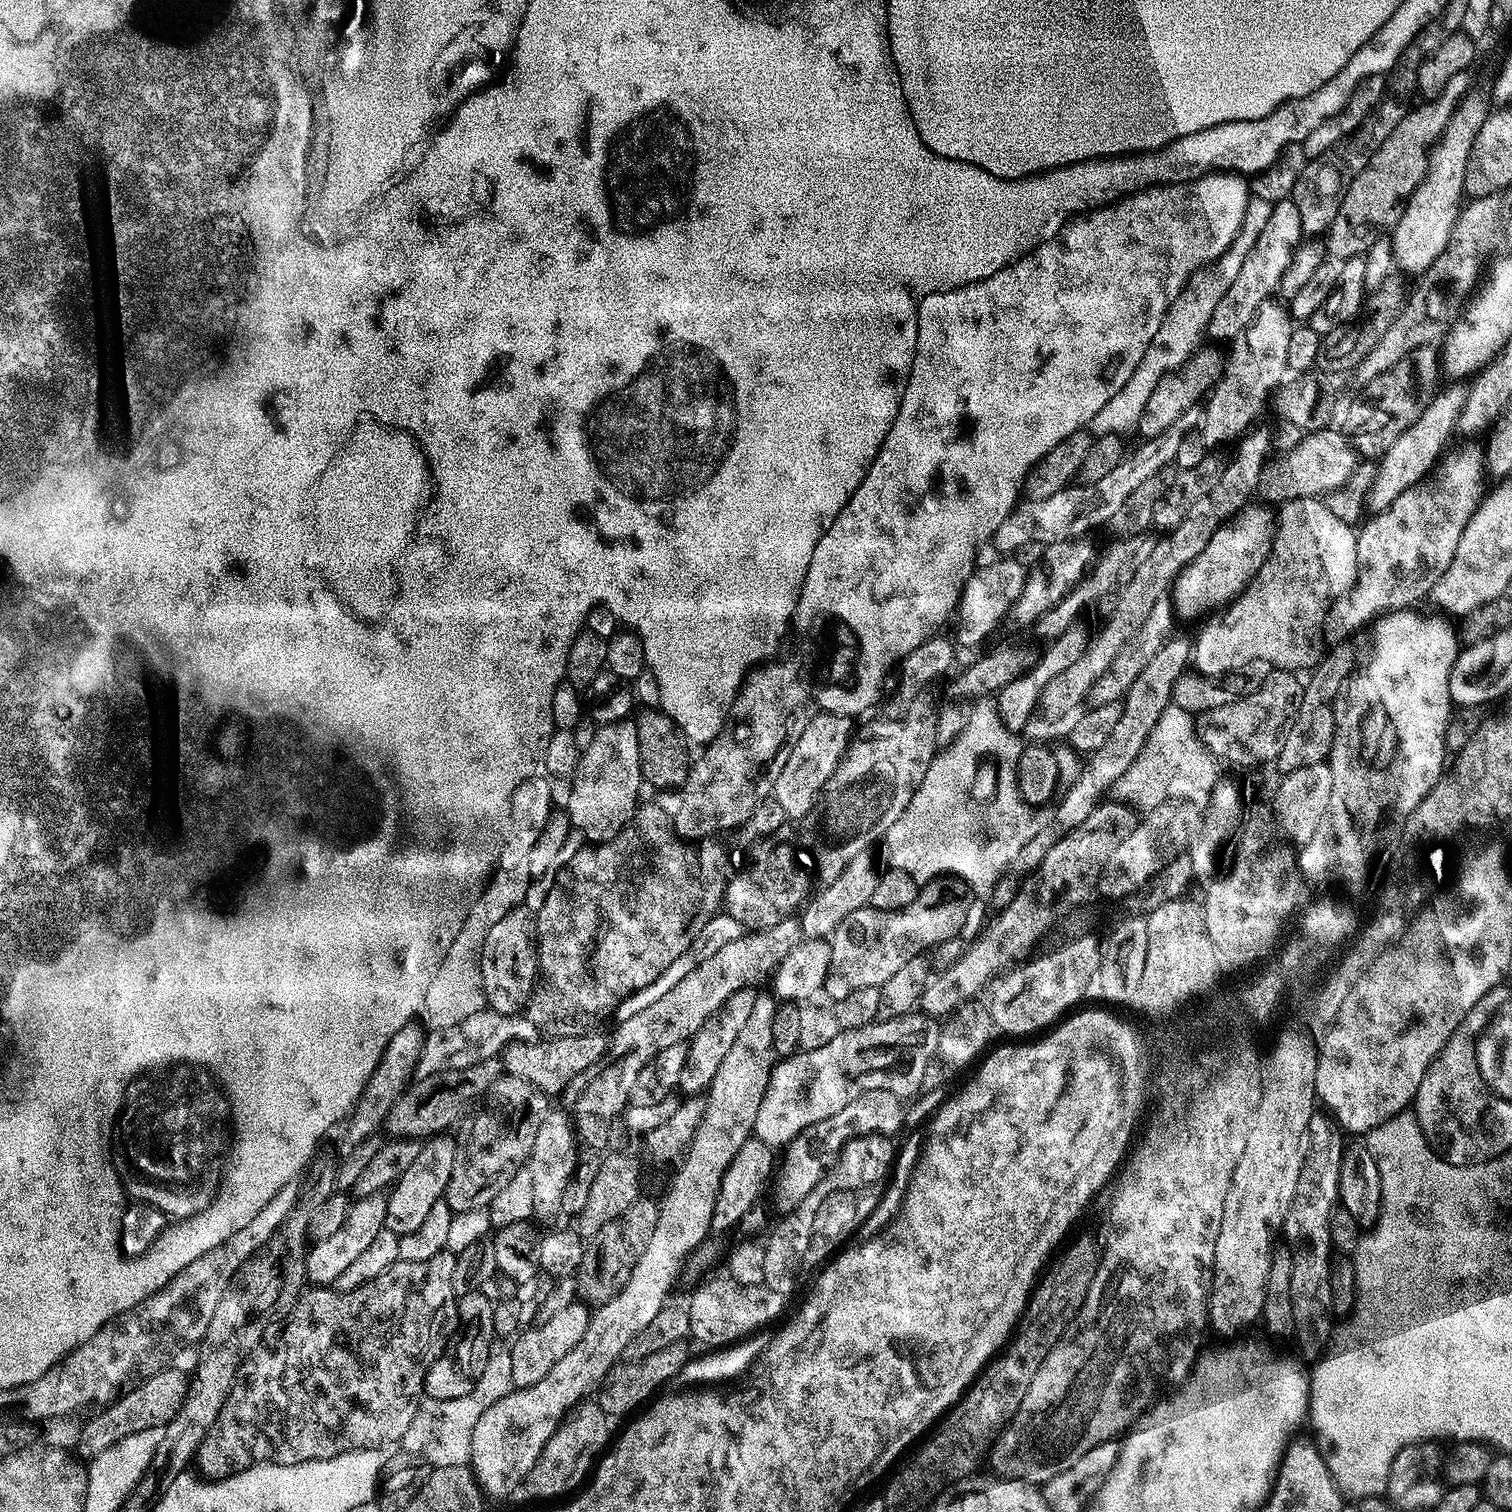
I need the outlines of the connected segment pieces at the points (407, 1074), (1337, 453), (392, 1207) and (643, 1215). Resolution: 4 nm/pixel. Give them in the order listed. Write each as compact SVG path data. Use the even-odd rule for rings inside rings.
M413 1022L398 1030L398 1034L394 1034L394 1038L386 1046L374 1074L370 1076L370 1082L362 1090L360 1101L356 1103L356 1107L352 1109L346 1121L348 1130L344 1134L345 1149L353 1150L360 1142L365 1142L371 1136L377 1135L385 1127L391 1107L408 1088L426 1039L425 1029L420 1029L418 1025L419 1023Z
M1325 430L1309 432L1300 436L1294 450L1280 454L1280 457L1269 459L1260 471L1259 495L1264 495L1269 505L1279 506L1287 500L1302 498L1324 498L1329 492L1338 491L1357 475L1357 457L1352 445L1339 431ZM1356 459L1356 460L1355 460Z
M440 1134L427 1139L421 1145L413 1165L404 1171L397 1183L393 1185L388 1196L386 1218L384 1219L385 1231L399 1236L413 1233L422 1226L423 1219L426 1218L434 1203L443 1197L456 1165L455 1141L446 1137L448 1136Z
M637 1199L626 1214L614 1218L614 1222L606 1222L596 1236L591 1237L590 1247L584 1253L584 1260L575 1274L576 1290L579 1299L589 1306L599 1306L610 1302L626 1282L630 1282L630 1274L638 1258L642 1258L642 1250L646 1250L646 1242L650 1242L650 1234L658 1222L660 1205L656 1200Z

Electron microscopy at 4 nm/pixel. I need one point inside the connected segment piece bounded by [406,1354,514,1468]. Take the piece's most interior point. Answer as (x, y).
(442, 1432)

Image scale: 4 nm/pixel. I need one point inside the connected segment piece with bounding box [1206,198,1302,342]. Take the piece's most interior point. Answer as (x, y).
(1261, 272)

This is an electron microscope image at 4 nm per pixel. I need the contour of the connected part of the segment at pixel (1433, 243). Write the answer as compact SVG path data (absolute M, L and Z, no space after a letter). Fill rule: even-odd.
M1479 90L1463 97L1451 122L1440 138L1435 148L1431 149L1428 158L1428 173L1424 181L1414 190L1414 194L1404 205L1402 218L1391 229L1392 263L1397 269L1409 272L1413 278L1423 276L1424 272L1446 250L1452 237L1452 231L1460 219L1462 205L1460 199L1465 199L1463 180L1466 178L1466 164L1470 158L1471 148L1484 122L1490 115L1490 100Z

